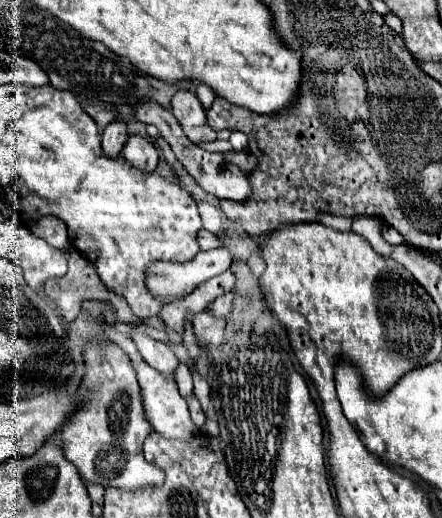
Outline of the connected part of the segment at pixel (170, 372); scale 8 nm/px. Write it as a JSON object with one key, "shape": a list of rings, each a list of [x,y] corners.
{"shape":[[[135,334],[133,336],[133,342],[135,342],[137,350],[141,352],[143,360],[151,368],[155,368],[157,372],[161,372],[165,378],[175,378],[179,360],[173,354],[173,350],[169,350],[167,344],[159,342],[159,340],[153,340],[153,338],[145,336],[145,334]]]}

